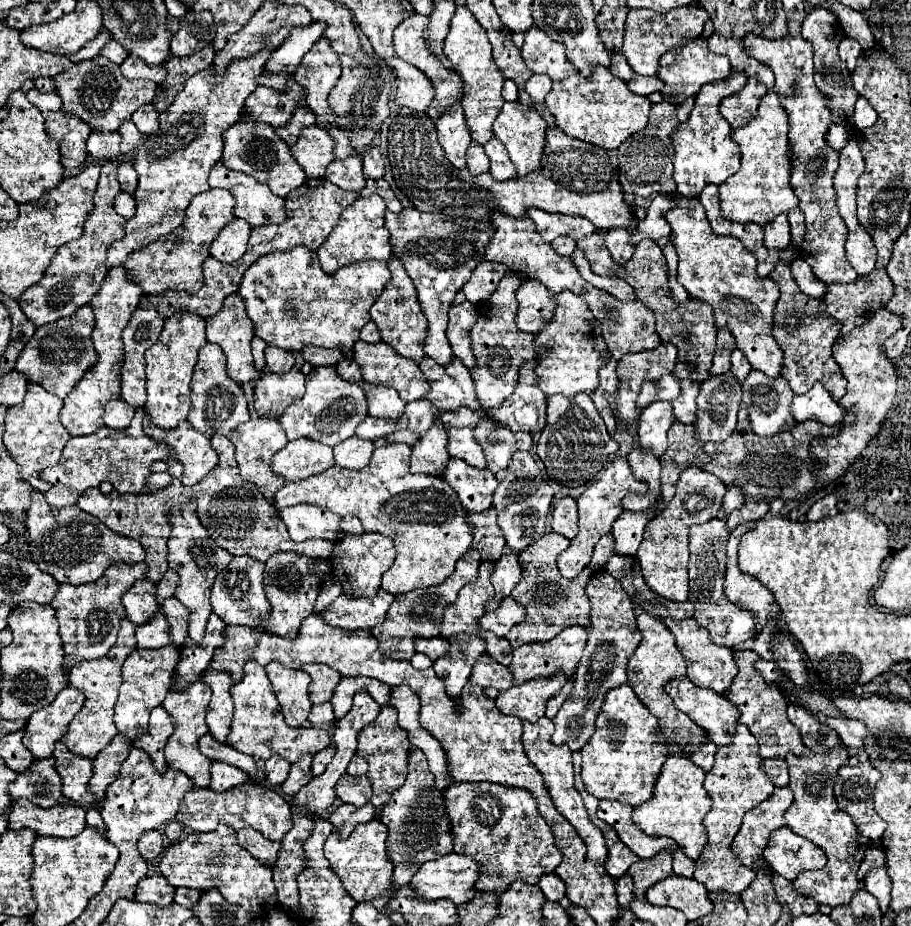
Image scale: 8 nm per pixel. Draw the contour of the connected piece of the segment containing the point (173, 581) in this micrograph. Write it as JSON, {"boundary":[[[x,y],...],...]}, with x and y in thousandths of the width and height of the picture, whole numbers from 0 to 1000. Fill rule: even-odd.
{"boundary":[[[184,616],[173,631],[173,641],[171,641],[173,652],[178,652],[182,646],[189,646],[193,633],[195,633],[195,620],[191,620],[191,616]]]}

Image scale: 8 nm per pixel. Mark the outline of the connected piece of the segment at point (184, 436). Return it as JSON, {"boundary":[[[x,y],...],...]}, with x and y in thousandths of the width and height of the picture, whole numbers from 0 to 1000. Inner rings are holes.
{"boundary":[[[158,449],[156,462],[165,473],[184,482],[191,495],[202,503],[202,512],[198,516],[202,525],[217,523],[239,503],[239,490],[231,482],[231,473],[213,464],[206,456],[198,456],[191,464],[173,464],[173,460],[165,460],[165,451]]]}

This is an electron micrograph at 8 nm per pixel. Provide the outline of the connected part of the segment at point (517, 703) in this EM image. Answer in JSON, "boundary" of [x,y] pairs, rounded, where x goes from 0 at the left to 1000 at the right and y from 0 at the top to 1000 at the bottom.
{"boundary":[[[613,728],[608,732],[582,734],[573,741],[564,741],[562,745],[549,747],[544,754],[544,765],[551,771],[588,780],[591,775],[597,773],[602,756],[608,754],[621,737],[623,737],[623,730],[619,728]]]}

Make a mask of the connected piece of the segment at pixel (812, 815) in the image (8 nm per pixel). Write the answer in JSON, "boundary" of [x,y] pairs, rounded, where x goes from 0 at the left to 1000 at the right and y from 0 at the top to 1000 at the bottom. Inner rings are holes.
{"boundary":[[[885,808],[885,812],[878,816],[865,814],[863,823],[865,823],[865,836],[867,836],[865,849],[872,855],[872,866],[861,879],[863,890],[869,898],[900,914],[909,924],[909,933],[905,937],[894,940],[894,942],[880,942],[869,955],[878,965],[894,970],[900,976],[911,976],[911,978],[929,976],[944,961],[944,950],[940,942],[944,937],[944,931],[948,929],[951,918],[957,911],[953,905],[942,901],[937,888],[931,883],[929,877],[920,875],[915,866],[913,849],[918,844],[920,829],[931,825],[931,814],[926,810],[913,810],[913,812],[898,814]]]}

